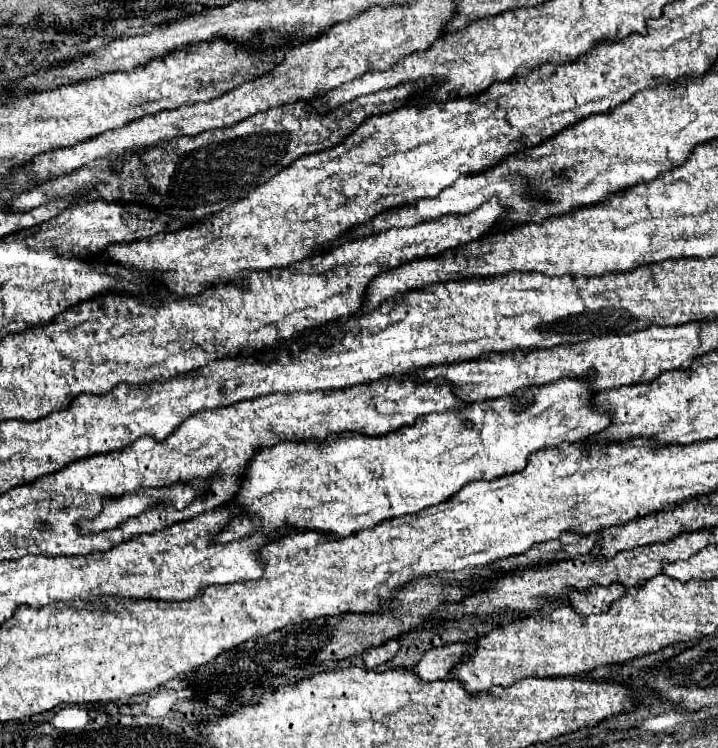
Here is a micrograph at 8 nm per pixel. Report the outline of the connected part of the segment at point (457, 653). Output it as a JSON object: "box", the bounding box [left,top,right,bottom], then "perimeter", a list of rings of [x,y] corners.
{"box":[414,644,472,682],"perimeter":[[[448,644],[448,646],[440,646],[440,648],[432,648],[428,650],[422,660],[414,666],[414,672],[418,674],[418,678],[422,678],[424,682],[432,682],[432,680],[444,680],[450,676],[450,670],[454,668],[454,664],[462,658],[464,652],[470,652],[472,644]]]}

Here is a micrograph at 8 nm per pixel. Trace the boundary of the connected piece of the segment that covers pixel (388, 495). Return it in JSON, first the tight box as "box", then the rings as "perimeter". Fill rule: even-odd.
{"box":[214,378,610,544],"perimeter":[[[564,378],[562,382],[558,382],[558,386],[542,386],[542,390],[518,390],[518,394],[514,394],[510,398],[496,398],[494,402],[470,404],[466,408],[466,418],[470,418],[470,426],[462,426],[462,418],[458,418],[458,414],[430,414],[426,418],[418,418],[418,422],[414,426],[396,430],[394,434],[390,434],[390,438],[362,438],[362,434],[338,434],[334,438],[328,438],[326,442],[280,442],[272,448],[258,448],[254,458],[246,464],[244,474],[240,476],[240,490],[224,504],[230,508],[238,508],[240,512],[234,514],[230,518],[230,522],[214,536],[214,544],[226,544],[232,540],[240,540],[244,536],[250,536],[252,532],[276,534],[276,532],[288,532],[288,530],[292,530],[292,532],[318,530],[326,538],[344,538],[346,534],[352,534],[354,530],[362,530],[366,526],[376,526],[378,522],[382,522],[386,518],[414,514],[414,510],[422,510],[424,506],[436,506],[436,504],[444,502],[446,498],[454,496],[464,484],[468,484],[472,480],[494,480],[494,478],[500,478],[506,474],[516,474],[516,472],[524,470],[524,466],[532,454],[546,450],[546,448],[556,448],[562,442],[574,444],[574,442],[586,440],[588,436],[604,430],[610,424],[610,418],[608,418],[608,414],[594,410],[590,400],[592,400],[592,394],[586,394],[586,386],[582,386],[582,382],[574,382],[574,378],[570,378],[570,380]]]}

